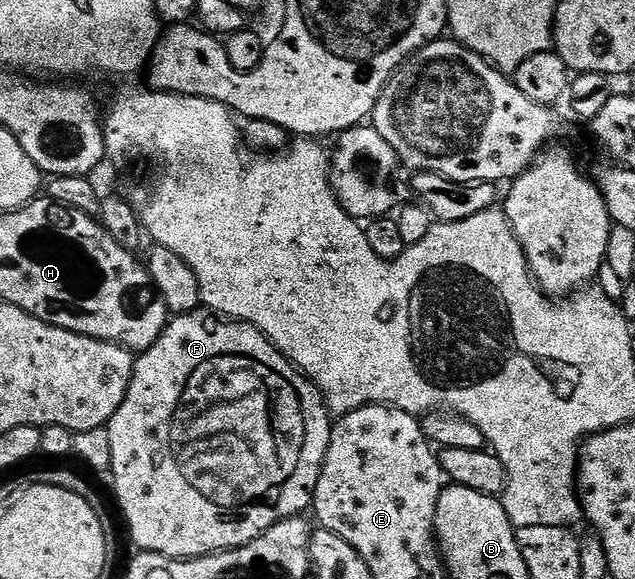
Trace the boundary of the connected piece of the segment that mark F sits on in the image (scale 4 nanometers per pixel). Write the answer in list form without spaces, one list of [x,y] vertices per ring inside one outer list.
[[[207,310],[172,316],[158,342],[135,357],[126,398],[106,426],[112,455],[110,479],[116,487],[116,500],[120,503],[120,512],[128,523],[133,542],[140,547],[141,553],[153,552],[168,556],[171,560],[193,560],[199,556],[229,552],[231,548],[246,546],[278,522],[299,517],[304,511],[307,513],[311,509],[312,495],[318,486],[326,450],[330,446],[333,423],[328,405],[324,403],[324,394],[254,326],[221,318]]]

